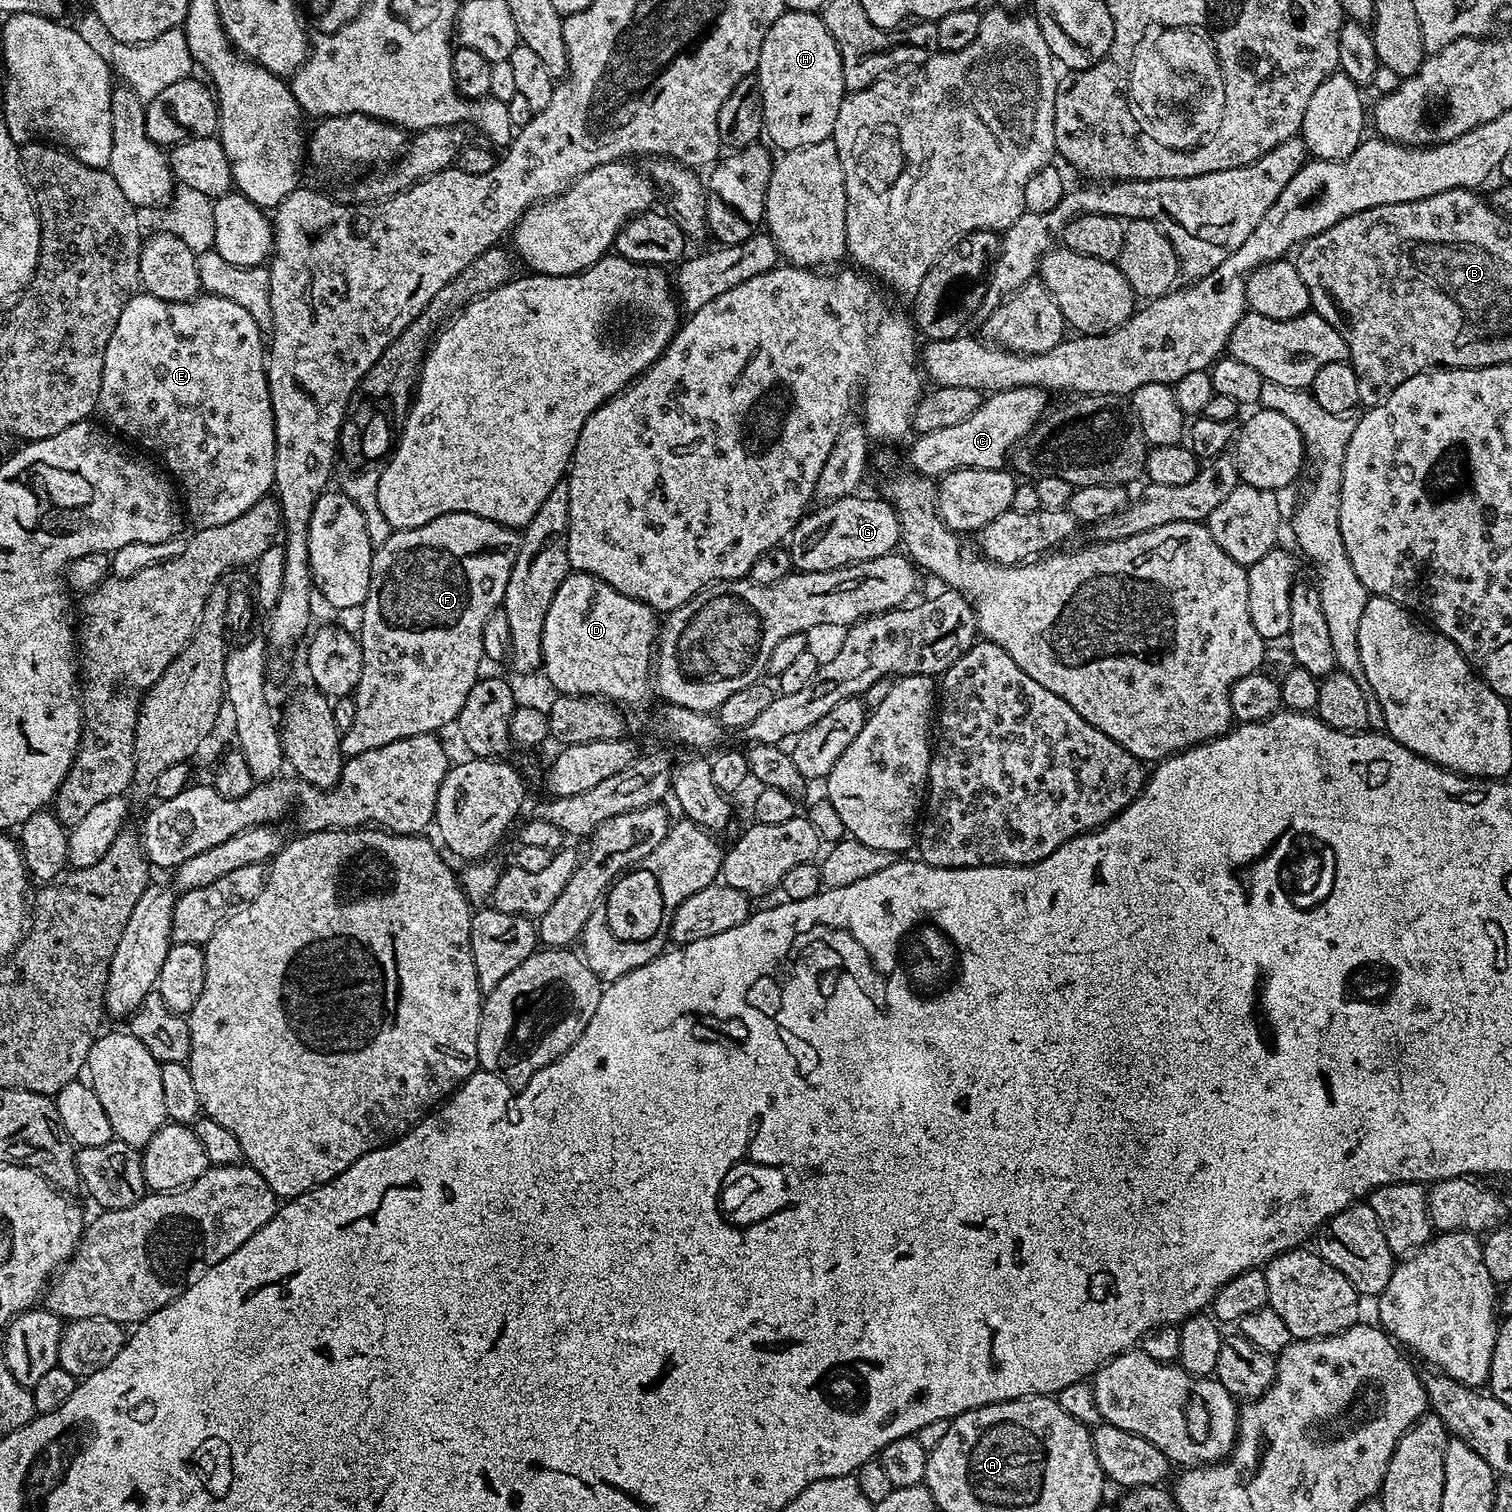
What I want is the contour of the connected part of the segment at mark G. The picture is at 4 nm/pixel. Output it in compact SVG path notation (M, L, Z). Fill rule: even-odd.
M853 494L809 511L797 522L790 537L792 566L797 572L825 572L847 564L882 558L897 551L900 523L887 499L871 500Z

